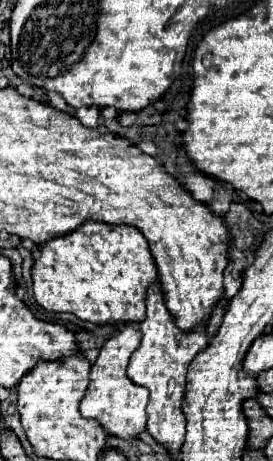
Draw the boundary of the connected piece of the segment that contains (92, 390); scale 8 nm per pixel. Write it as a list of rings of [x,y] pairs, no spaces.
[[[126,325],[116,337],[108,339],[100,349],[100,355],[90,371],[90,385],[80,403],[80,415],[88,419],[96,419],[110,435],[132,441],[146,429],[146,405],[148,405],[148,389],[134,385],[128,375],[126,367],[130,355],[140,345],[140,331],[134,325]]]

